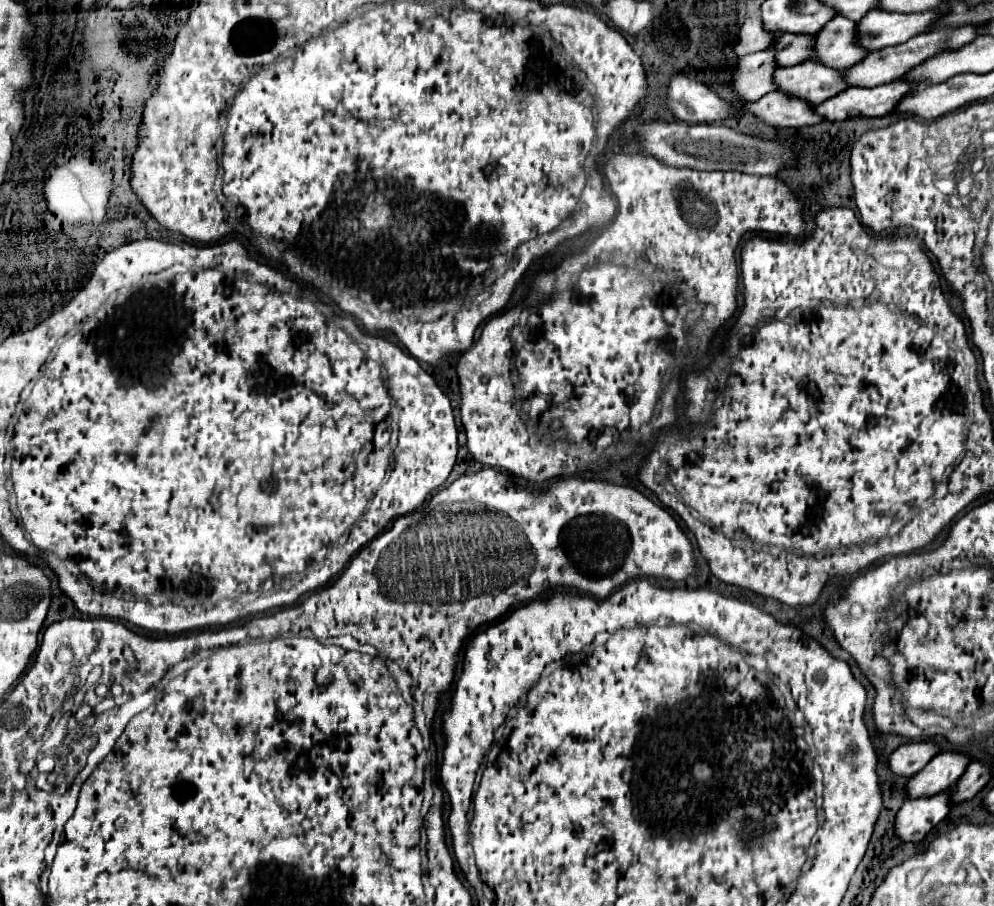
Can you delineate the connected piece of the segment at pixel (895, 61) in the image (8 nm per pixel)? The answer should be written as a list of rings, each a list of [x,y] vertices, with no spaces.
[[[966,25],[966,27],[958,27],[958,29],[940,29],[940,31],[930,31],[930,33],[920,33],[920,37],[912,37],[912,41],[900,43],[900,45],[892,45],[892,47],[884,47],[878,51],[868,53],[868,57],[864,57],[864,61],[860,61],[860,65],[852,65],[852,69],[844,71],[844,83],[848,87],[876,87],[882,83],[892,83],[898,77],[902,77],[906,71],[910,71],[912,67],[920,65],[926,57],[936,55],[938,51],[944,49],[960,49],[962,45],[974,41],[978,27]]]

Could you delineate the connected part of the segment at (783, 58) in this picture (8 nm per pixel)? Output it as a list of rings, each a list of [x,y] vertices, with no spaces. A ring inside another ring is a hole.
[[[784,33],[776,37],[776,45],[772,45],[772,51],[776,51],[776,65],[798,65],[812,57],[812,35],[792,35]]]

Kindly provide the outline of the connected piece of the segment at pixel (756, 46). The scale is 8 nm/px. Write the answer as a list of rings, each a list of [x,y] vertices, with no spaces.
[[[760,17],[746,19],[746,23],[738,29],[738,41],[734,45],[734,53],[738,57],[742,57],[742,55],[764,51],[772,45],[774,37],[776,37],[776,33],[768,33],[768,31],[762,29]]]

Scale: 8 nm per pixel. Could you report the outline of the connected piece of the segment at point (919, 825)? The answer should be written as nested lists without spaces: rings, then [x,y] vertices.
[[[946,791],[932,797],[906,801],[896,813],[894,835],[904,843],[918,843],[936,823],[948,815],[948,811],[950,799]]]

